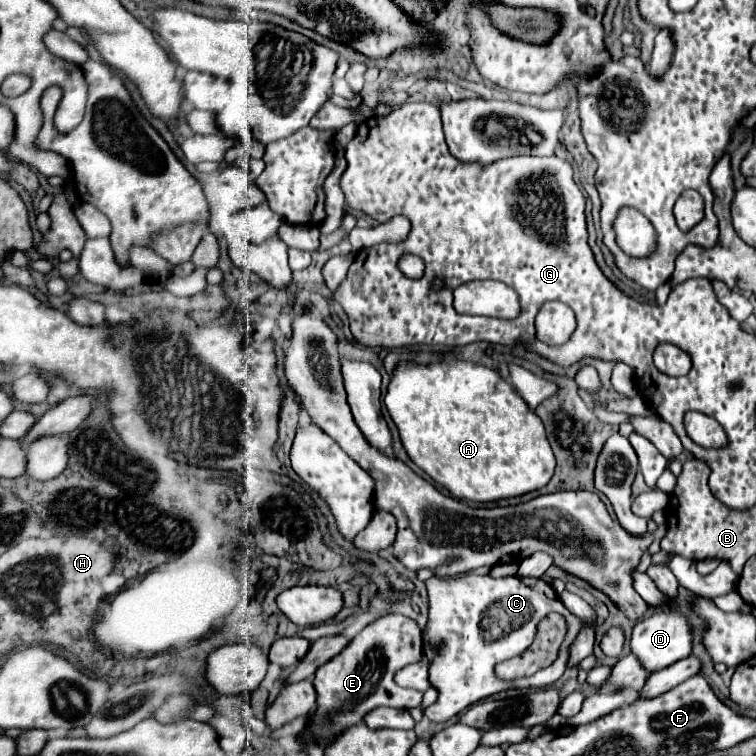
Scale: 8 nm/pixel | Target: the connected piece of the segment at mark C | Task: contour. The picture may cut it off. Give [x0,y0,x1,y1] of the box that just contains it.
[423,575,583,721]

